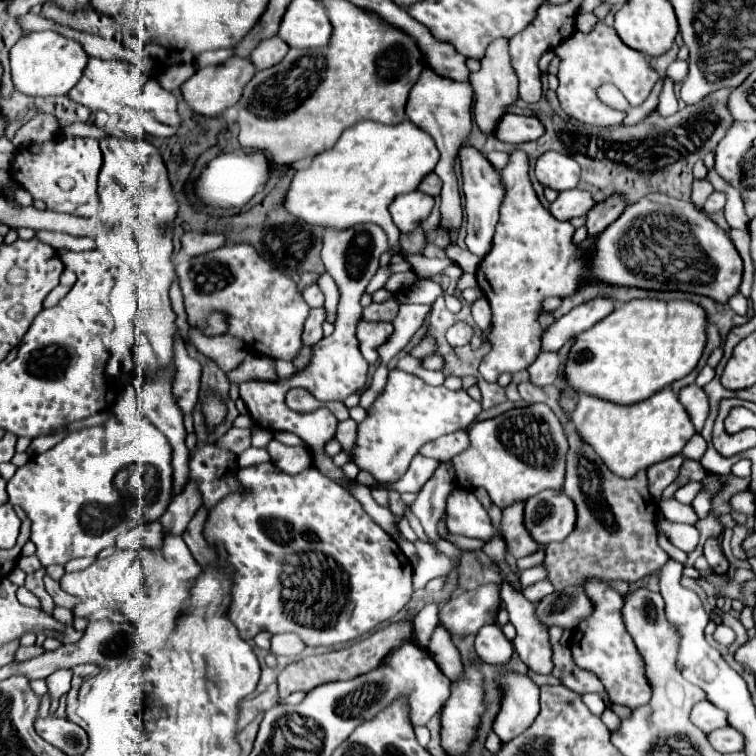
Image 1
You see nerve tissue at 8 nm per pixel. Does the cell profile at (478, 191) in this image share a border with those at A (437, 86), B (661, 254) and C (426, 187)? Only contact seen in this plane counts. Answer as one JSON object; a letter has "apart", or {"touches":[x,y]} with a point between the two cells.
{"A":{"touches":[460,148]},"B":{"touches":[498,212]},"C":"apart"}

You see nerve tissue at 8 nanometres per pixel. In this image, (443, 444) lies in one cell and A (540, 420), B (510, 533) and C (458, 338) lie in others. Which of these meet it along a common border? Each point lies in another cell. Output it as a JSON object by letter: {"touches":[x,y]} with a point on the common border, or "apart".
{"A":{"touches":[466,448]},"B":"apart","C":"apart"}

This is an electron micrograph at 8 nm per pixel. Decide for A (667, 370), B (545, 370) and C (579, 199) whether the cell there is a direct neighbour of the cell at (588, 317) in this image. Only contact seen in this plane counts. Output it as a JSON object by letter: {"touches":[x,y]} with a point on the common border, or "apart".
{"A":{"touches":[594,324]},"B":{"touches":[549,351]},"C":"apart"}

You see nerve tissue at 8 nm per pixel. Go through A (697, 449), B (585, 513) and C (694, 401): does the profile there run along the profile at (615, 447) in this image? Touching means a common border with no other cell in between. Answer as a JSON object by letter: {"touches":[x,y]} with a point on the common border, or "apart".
{"A":{"touches":[686,442]},"B":{"touches":[601,457]},"C":{"touches":[686,412]}}

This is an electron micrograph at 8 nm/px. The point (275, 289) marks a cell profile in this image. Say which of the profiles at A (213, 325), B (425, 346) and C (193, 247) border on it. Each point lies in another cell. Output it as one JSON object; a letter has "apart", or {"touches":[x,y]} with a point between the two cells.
{"A":{"touches":[225,320]},"B":"apart","C":{"touches":[208,252]}}

